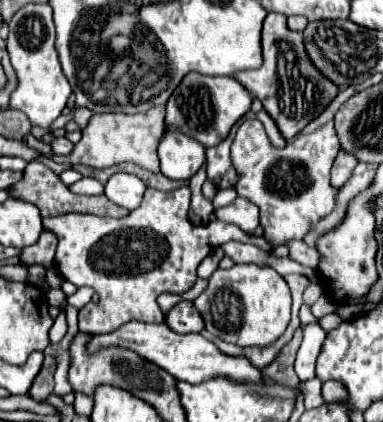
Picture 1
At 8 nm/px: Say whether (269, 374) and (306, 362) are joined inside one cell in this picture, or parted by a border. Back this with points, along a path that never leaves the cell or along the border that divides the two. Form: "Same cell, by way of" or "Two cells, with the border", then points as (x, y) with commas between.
Two cells, with the border (301, 381), (300, 378), (298, 378), (298, 375), (295, 371), (295, 359), (303, 340), (302, 326)

